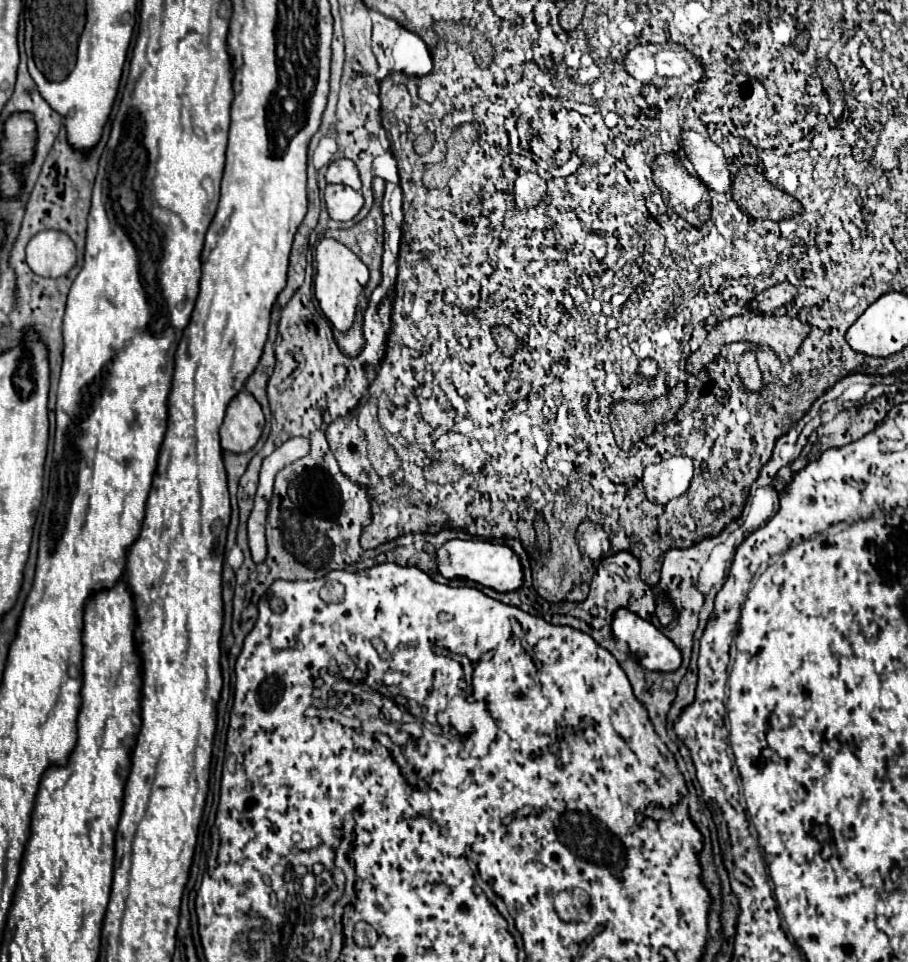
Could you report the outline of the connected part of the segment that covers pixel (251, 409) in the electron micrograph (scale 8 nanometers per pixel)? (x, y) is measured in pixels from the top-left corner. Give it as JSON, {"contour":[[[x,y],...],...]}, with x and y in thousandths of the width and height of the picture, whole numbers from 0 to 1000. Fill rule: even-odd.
{"contour":[[[270,403],[252,418],[248,437],[243,443],[243,466],[250,470],[272,470],[281,464],[290,449],[290,426]]]}

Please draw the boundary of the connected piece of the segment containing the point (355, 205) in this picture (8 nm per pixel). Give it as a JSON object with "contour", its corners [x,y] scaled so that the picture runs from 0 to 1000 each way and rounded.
{"contour":[[[360,191],[358,195],[358,210],[362,225],[367,229],[387,229],[393,225],[393,220],[400,214],[400,204],[398,200],[378,193],[378,191]]]}

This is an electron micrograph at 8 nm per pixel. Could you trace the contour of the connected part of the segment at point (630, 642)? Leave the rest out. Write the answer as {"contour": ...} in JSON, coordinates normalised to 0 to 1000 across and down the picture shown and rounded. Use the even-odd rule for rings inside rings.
{"contour":[[[682,632],[673,644],[677,665],[693,672],[693,680],[710,694],[724,699],[741,699],[750,692],[748,674],[728,659],[717,647],[704,642],[691,632]]]}

